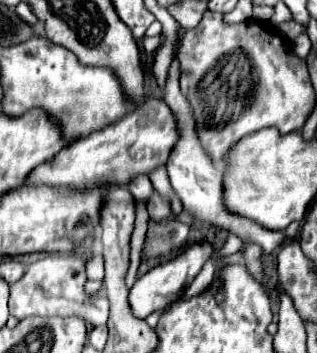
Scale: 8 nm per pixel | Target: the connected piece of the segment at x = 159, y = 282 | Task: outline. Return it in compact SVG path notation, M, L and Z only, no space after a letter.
M199 241L199 243L191 243L183 253L179 253L177 257L169 259L167 263L159 263L157 267L153 267L151 271L147 271L145 275L141 275L135 285L133 291L129 293L129 303L131 309L137 317L145 319L149 313L163 309L167 305L171 305L173 301L177 301L181 297L181 293L193 283L193 279L201 273L203 265L215 255L215 247L209 241Z

